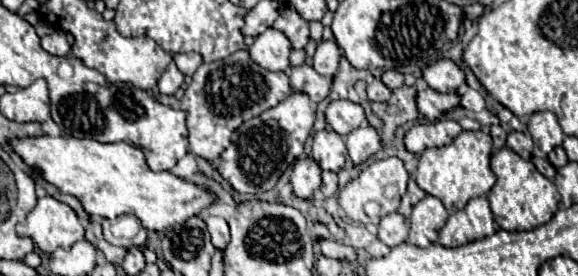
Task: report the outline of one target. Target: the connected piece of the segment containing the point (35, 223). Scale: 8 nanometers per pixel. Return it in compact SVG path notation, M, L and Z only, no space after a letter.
M35 184L38 204L26 216L24 224L16 226L20 236L30 236L42 252L54 252L56 248L70 248L84 238L84 226L76 212L52 198L40 184Z

